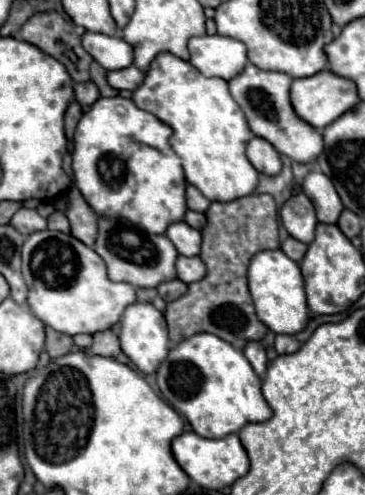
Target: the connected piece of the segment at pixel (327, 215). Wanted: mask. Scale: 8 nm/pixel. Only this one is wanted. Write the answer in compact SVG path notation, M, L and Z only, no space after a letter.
M308 172L308 176L302 182L302 194L306 194L312 200L318 222L324 222L324 224L338 222L344 206L336 194L336 188L332 186L332 180L326 174Z

